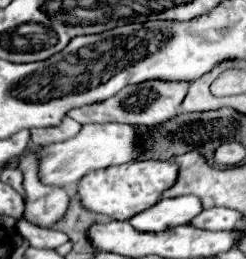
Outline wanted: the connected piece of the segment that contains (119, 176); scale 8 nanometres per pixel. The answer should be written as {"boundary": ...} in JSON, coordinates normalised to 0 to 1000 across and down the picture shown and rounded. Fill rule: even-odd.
{"boundary":[[[549,618],[533,633],[492,633],[492,641],[362,664],[354,680],[329,687],[313,741],[354,811],[451,834],[467,849],[524,849],[549,826],[630,795],[646,764],[663,757],[663,734],[711,710],[720,672],[728,672],[728,641],[711,641],[703,618],[679,618],[679,625]]]}

